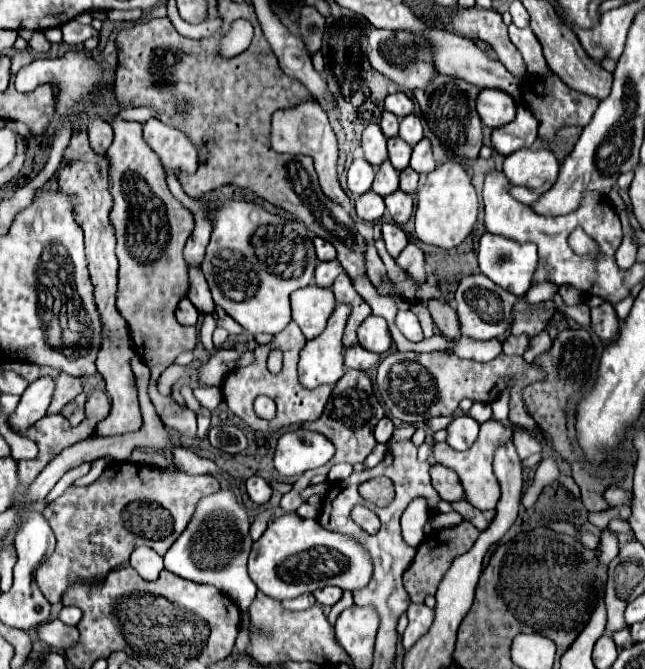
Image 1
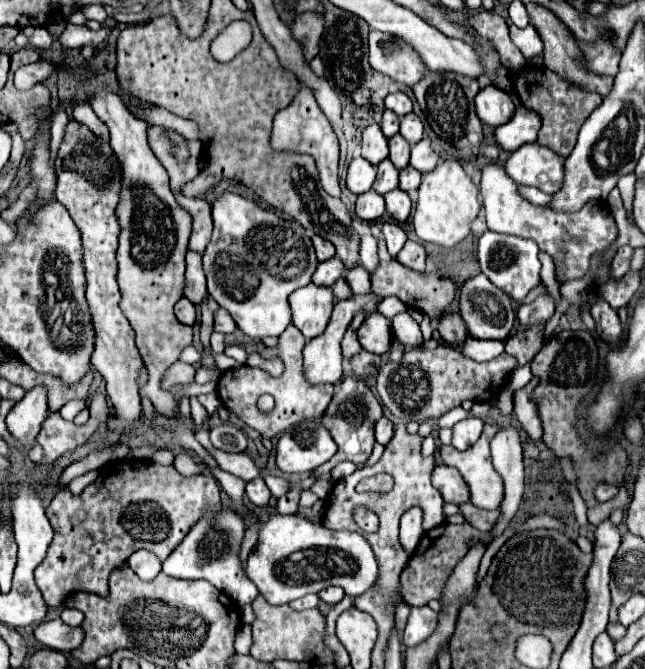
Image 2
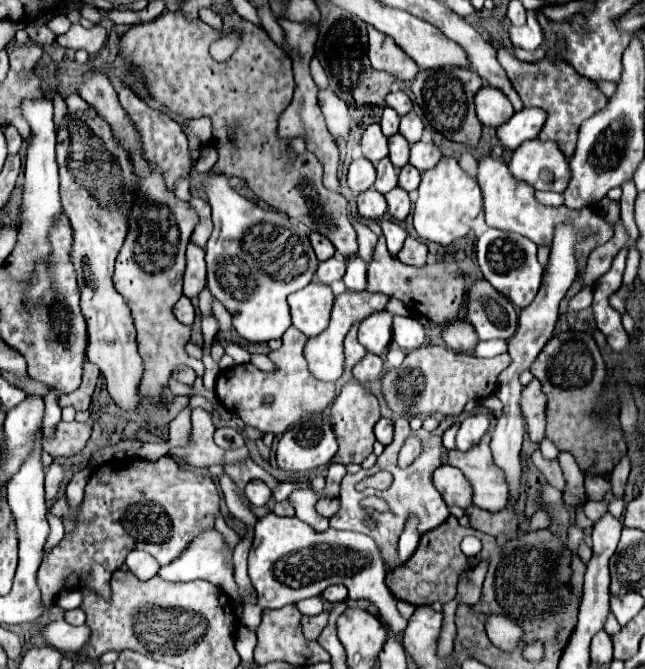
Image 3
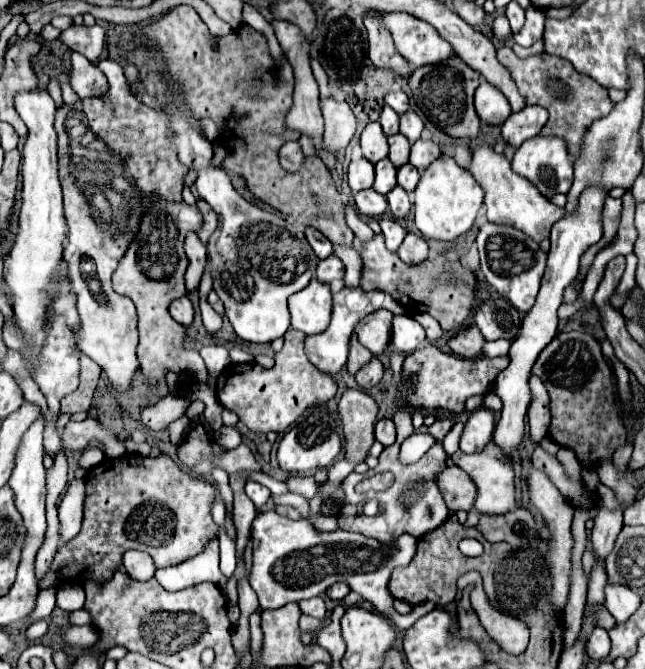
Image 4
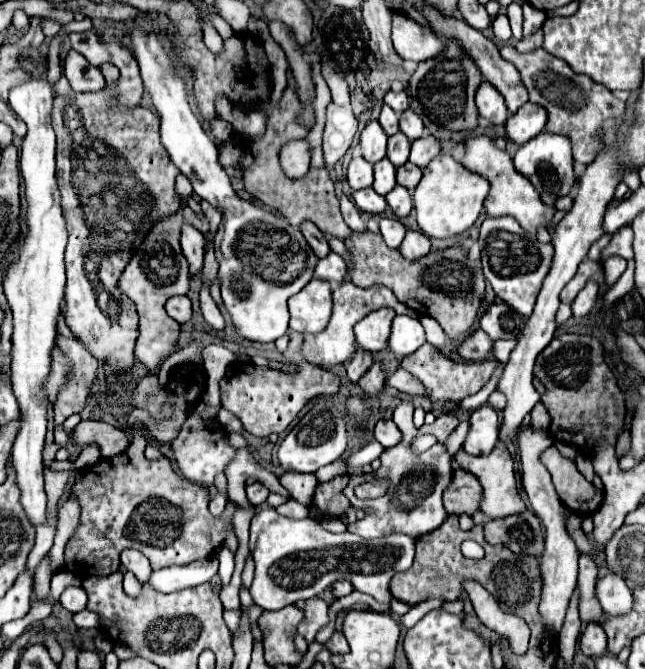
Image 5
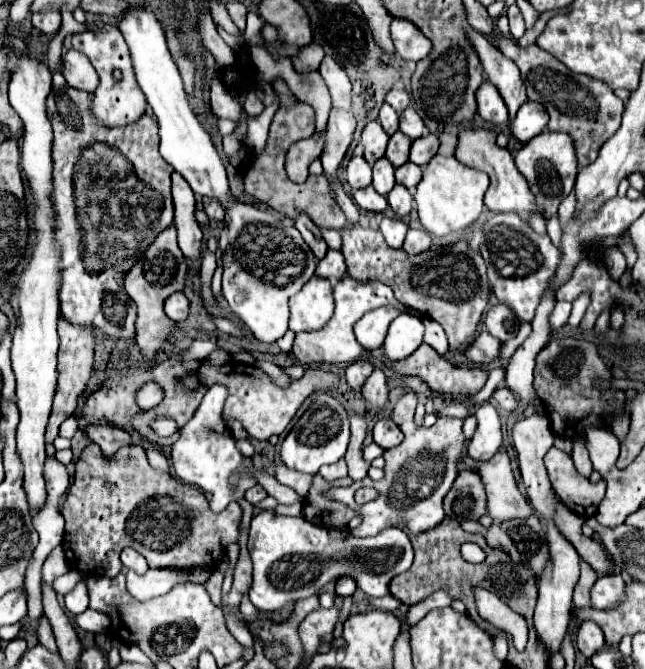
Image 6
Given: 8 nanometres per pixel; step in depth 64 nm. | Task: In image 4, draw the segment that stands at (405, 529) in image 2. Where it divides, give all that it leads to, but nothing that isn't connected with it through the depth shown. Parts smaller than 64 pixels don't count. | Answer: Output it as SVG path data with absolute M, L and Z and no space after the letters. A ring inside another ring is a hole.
M266 510L266 512L260 512L254 518L254 522L252 522L252 550L254 550L254 562L252 562L250 586L258 594L258 602L260 602L260 608L262 610L266 610L266 608L282 608L288 602L300 602L300 600L306 600L306 598L320 596L334 582L346 582L364 600L372 602L378 612L382 612L384 616L388 616L396 628L410 628L420 616L424 616L424 614L428 614L430 610L436 608L436 604L432 601L413 606L413 610L406 615L396 614L394 608L392 608L394 598L388 592L390 574L392 574L394 568L408 566L410 560L412 560L412 556L416 554L416 538L410 536L410 534L398 536L394 540L394 544L390 544L390 548L388 548L386 544L380 544L378 540L366 538L362 534L352 534L352 532L344 532L344 530L320 532L308 520L290 520L286 516L276 514L274 510Z

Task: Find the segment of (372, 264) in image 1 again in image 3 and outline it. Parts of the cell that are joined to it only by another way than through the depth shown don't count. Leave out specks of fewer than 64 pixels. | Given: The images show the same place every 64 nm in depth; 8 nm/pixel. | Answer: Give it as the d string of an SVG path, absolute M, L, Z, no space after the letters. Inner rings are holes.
M350 218L350 222L354 224L354 230L356 230L356 234L358 234L358 246L360 246L358 256L360 256L364 262L368 262L370 256L372 256L372 248L374 248L374 244L376 244L378 236L376 236L366 224L360 224L360 222L354 220L354 218Z

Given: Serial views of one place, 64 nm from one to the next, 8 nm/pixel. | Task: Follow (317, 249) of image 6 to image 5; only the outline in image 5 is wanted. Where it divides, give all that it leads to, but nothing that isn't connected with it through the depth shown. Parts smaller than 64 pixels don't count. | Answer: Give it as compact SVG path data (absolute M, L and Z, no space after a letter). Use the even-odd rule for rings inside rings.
M302 222L300 230L302 230L302 234L304 234L306 242L310 244L310 248L314 250L314 254L316 254L318 258L324 258L324 256L330 252L330 248L328 248L328 242L326 242L324 234L322 234L322 232L312 224L312 222Z

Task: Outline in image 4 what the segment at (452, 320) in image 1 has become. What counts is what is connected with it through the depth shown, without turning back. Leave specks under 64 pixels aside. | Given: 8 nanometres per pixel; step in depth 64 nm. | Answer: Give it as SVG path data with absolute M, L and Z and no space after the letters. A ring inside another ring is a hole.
M476 326L466 328L464 332L460 332L456 338L448 340L448 346L452 348L454 354L462 356L462 358L478 358L482 356L482 346L484 346L484 336Z

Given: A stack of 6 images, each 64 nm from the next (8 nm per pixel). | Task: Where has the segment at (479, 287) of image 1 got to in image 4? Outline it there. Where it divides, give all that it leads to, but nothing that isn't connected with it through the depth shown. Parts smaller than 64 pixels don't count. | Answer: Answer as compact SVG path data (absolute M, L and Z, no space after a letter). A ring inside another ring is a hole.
M496 296L476 310L474 324L480 328L486 340L514 340L520 330L522 316L508 300Z

